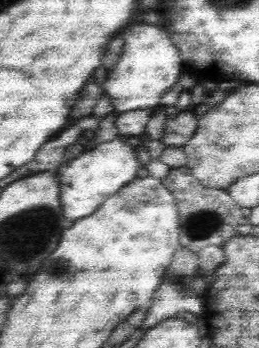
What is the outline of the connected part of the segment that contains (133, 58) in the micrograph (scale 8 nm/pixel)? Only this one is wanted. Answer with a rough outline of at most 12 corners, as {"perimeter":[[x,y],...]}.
{"perimeter":[[159,24],[121,32],[102,84],[119,113],[161,107],[183,70]]}

